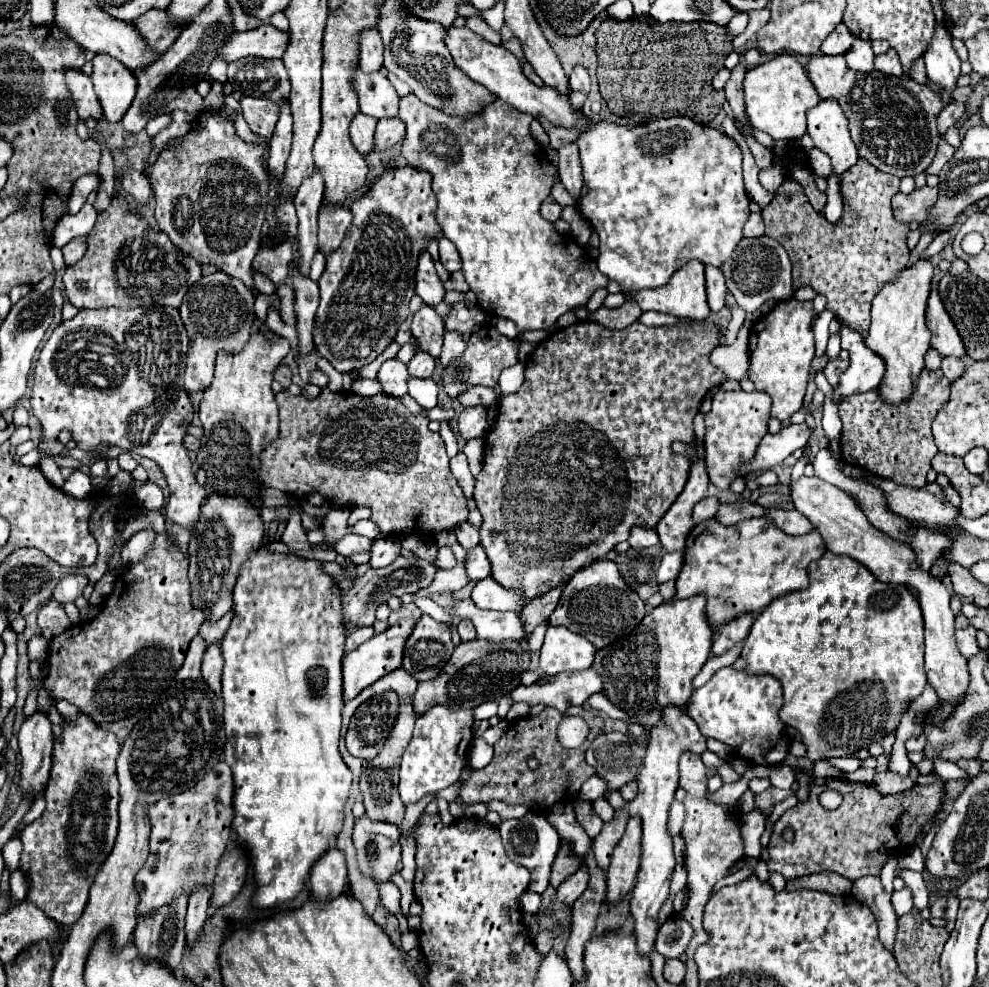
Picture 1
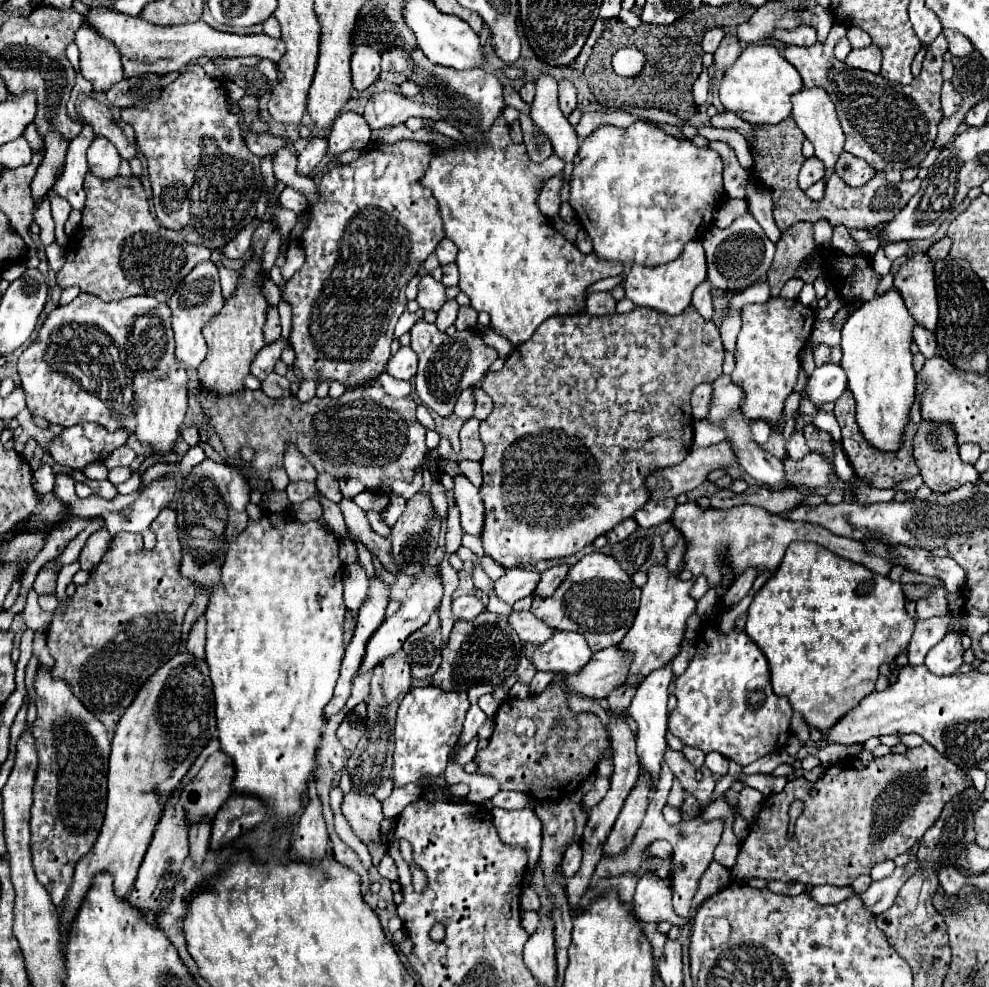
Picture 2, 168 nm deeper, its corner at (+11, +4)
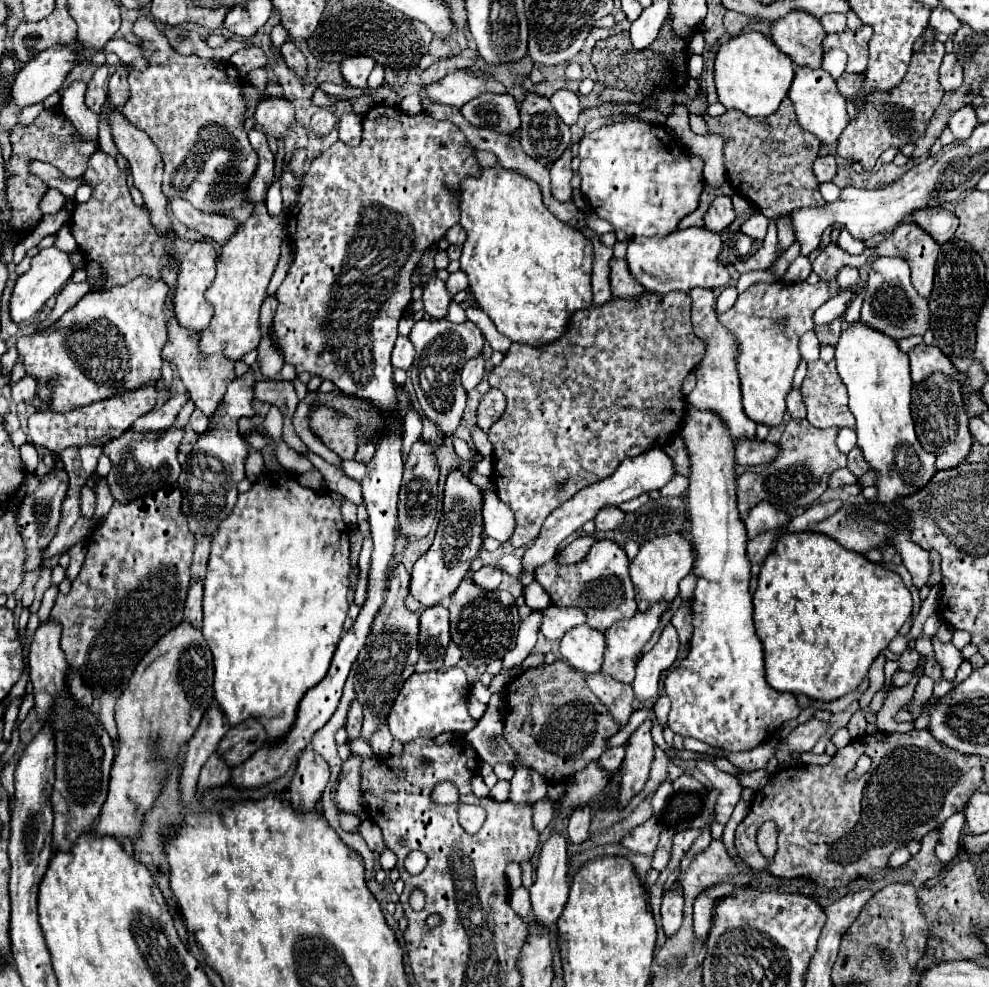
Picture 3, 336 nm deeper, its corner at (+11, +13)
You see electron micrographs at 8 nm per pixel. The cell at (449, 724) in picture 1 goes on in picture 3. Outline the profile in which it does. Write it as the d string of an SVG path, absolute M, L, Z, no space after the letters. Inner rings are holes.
M458 667L412 673L412 677L408 677L398 697L394 699L388 713L388 727L392 735L402 743L408 743L410 739L416 739L416 737L434 739L448 731L472 729L476 721L466 711L466 697L470 695L468 689L470 689L470 683L466 679L466 673Z

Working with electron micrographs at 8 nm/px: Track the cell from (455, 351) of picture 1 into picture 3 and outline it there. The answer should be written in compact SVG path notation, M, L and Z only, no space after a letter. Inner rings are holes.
M458 269L456 273L450 273L450 277L446 281L446 287L448 287L450 295L456 295L458 291L462 291L462 289L468 287L468 275L462 269Z

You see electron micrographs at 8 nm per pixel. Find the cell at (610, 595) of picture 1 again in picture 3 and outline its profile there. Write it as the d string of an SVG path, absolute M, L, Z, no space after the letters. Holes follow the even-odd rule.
M602 539L602 541L596 541L596 545L582 561L574 565L562 565L554 557L554 561L540 565L534 577L550 595L554 605L560 605L560 607L580 605L586 609L586 617L588 617L586 623L592 625L594 629L606 631L616 621L624 621L638 611L636 591L628 577L628 565L630 561L624 549L610 539Z

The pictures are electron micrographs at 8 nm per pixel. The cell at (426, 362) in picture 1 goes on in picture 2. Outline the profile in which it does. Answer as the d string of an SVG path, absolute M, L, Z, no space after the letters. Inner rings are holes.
M402 346L384 366L386 374L390 374L398 380L414 378L416 368L418 368L418 358L416 358L416 352L410 346Z

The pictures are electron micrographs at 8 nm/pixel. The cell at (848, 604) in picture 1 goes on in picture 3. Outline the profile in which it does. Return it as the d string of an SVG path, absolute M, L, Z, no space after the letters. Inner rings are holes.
M788 533L788 535L782 535L778 539L774 551L764 559L760 575L758 575L758 587L754 591L754 625L756 625L756 635L758 635L762 649L764 649L766 681L776 691L804 693L816 701L834 701L834 699L846 695L848 691L854 691L862 683L862 679L868 675L872 661L898 635L898 629L904 625L904 621L910 617L910 613L912 613L912 597L910 597L910 591L904 587L902 577L898 573L888 571L876 563L870 563L862 553L848 551L838 541L834 541L832 537L826 537L820 533Z

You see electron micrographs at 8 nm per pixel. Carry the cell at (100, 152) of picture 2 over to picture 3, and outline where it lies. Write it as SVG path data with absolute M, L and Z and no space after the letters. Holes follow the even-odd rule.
M72 81L68 87L62 91L62 113L72 121L72 125L78 129L78 133L88 139L96 141L98 139L98 113L90 111L84 103L86 95L86 83L84 81Z

